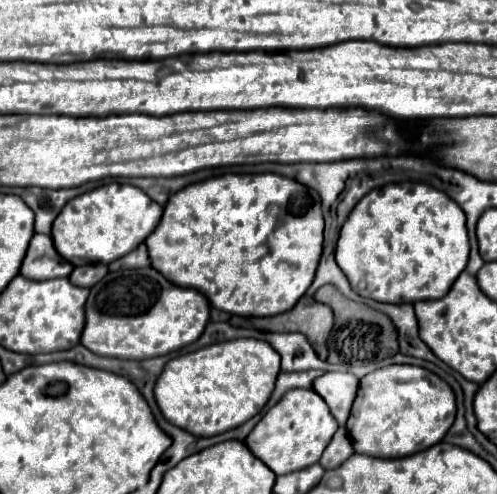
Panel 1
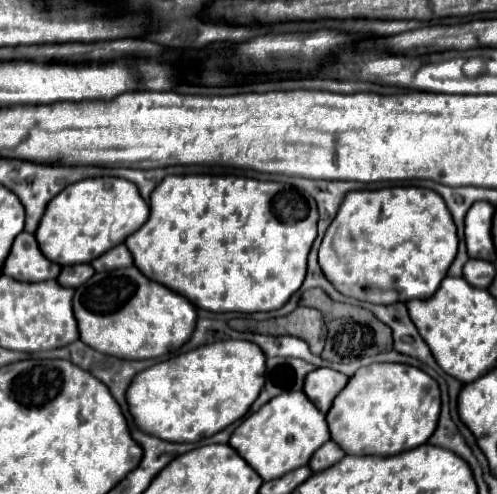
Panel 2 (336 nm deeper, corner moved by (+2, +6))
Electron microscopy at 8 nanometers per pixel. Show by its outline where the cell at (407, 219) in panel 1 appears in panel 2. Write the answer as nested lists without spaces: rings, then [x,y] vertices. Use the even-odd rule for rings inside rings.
[[[383,187],[375,191],[351,191],[345,195],[319,247],[319,265],[333,285],[347,297],[367,303],[391,305],[409,299],[429,299],[441,285],[457,255],[457,229],[445,201],[423,187]]]

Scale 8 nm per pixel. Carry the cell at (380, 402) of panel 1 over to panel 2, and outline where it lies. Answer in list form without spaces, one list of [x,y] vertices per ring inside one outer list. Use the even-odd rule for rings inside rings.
[[[403,363],[361,367],[335,397],[327,413],[331,439],[349,455],[397,455],[403,447],[427,443],[441,411],[439,385],[425,371]]]

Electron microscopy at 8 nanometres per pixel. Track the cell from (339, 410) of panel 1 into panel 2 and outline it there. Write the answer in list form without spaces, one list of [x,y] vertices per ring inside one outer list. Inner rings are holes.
[[[323,367],[323,369],[315,369],[313,373],[309,373],[309,377],[305,377],[303,391],[307,393],[309,401],[313,401],[313,405],[317,405],[317,409],[327,413],[331,409],[333,399],[347,385],[347,381],[349,381],[347,375],[343,375],[335,369]]]

